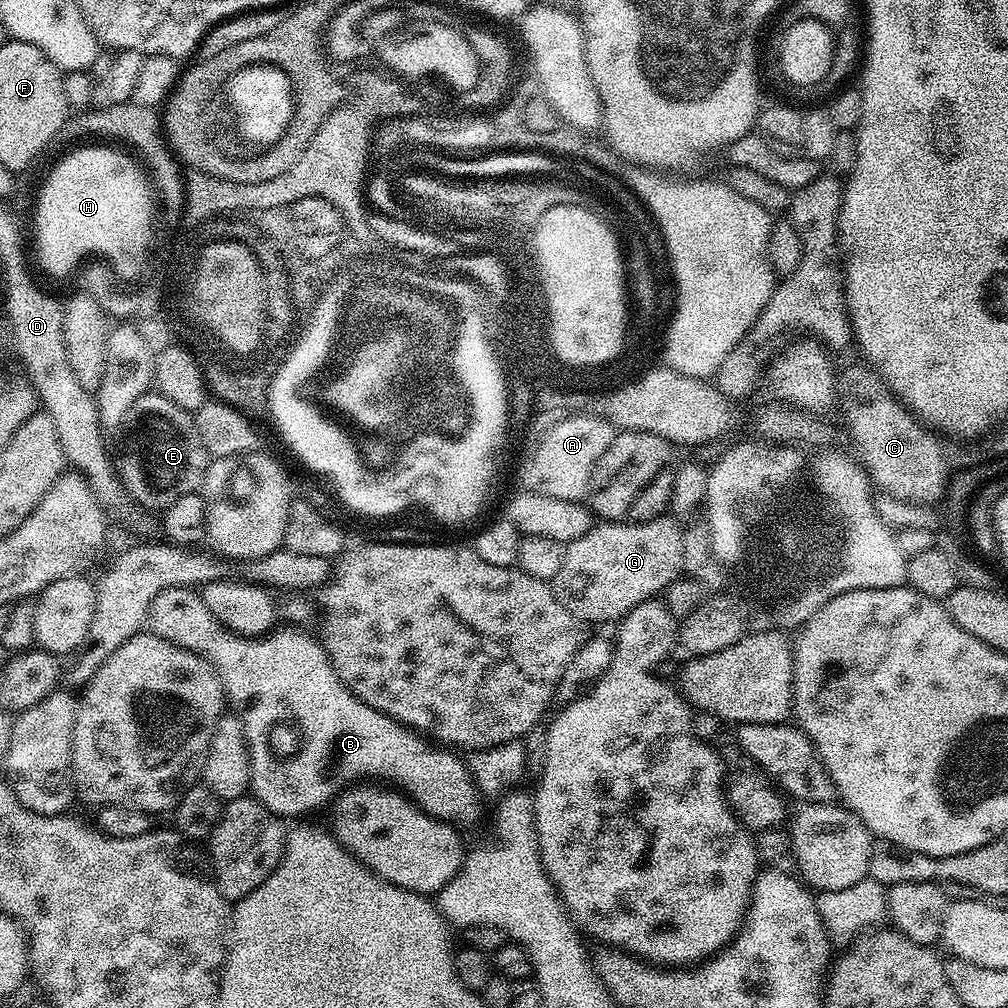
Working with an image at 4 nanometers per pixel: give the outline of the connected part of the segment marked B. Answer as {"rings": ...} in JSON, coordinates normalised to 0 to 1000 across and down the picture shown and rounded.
{"rings":[[[189,582],[166,583],[164,587],[157,589],[157,593],[153,593],[151,606],[149,608],[150,626],[161,633],[165,633],[165,637],[169,637],[178,643],[188,645],[192,649],[196,649],[200,654],[206,655],[210,658],[214,668],[218,670],[225,697],[236,707],[240,720],[244,724],[244,736],[248,744],[248,772],[250,773],[248,786],[252,793],[260,800],[264,800],[264,804],[268,804],[273,810],[279,812],[287,812],[286,810],[306,812],[309,811],[306,810],[309,806],[313,806],[316,802],[322,801],[321,803],[324,803],[341,783],[350,781],[354,776],[361,776],[366,772],[372,772],[374,775],[384,776],[386,779],[392,780],[396,785],[402,787],[414,802],[417,802],[423,809],[431,811],[432,813],[439,813],[449,819],[470,816],[476,810],[478,787],[476,783],[472,781],[472,775],[468,773],[465,759],[461,757],[461,755],[459,758],[459,756],[452,751],[455,749],[452,749],[449,745],[438,744],[436,741],[430,740],[420,729],[414,728],[410,723],[402,722],[401,719],[396,718],[394,714],[389,714],[383,708],[379,708],[375,704],[363,700],[363,696],[355,693],[353,689],[337,676],[337,670],[331,665],[331,661],[327,657],[324,647],[321,646],[320,638],[318,638],[313,630],[311,630],[312,632],[305,631],[302,625],[294,621],[283,622],[284,623],[280,623],[280,621],[275,622],[273,625],[266,627],[265,630],[255,631],[253,633],[233,630],[214,615],[212,609],[201,599],[197,586],[191,585]]]}

